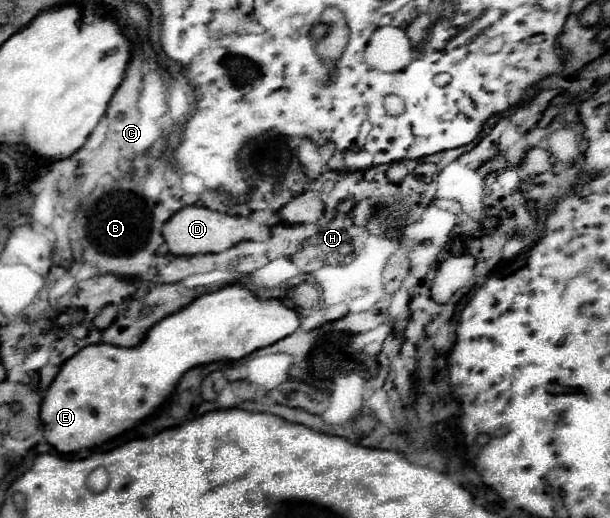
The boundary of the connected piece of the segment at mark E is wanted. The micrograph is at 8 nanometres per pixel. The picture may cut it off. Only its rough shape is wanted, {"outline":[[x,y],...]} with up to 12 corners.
{"outline":[[231,284],[135,348],[85,346],[43,398],[61,454],[151,416],[187,370],[289,336],[299,314]]}

